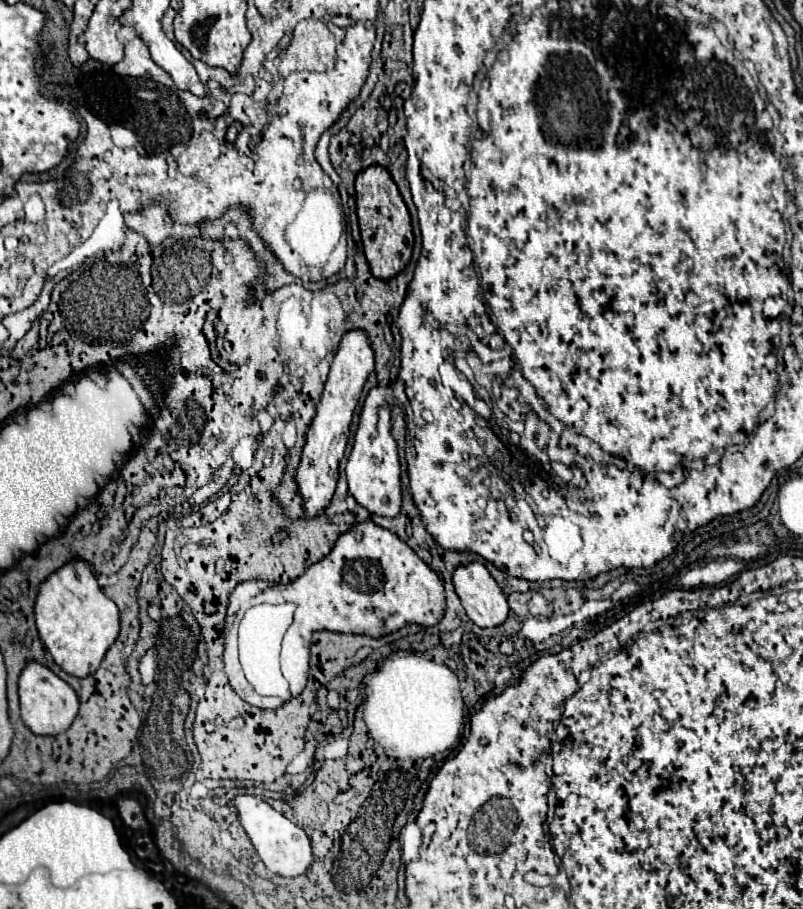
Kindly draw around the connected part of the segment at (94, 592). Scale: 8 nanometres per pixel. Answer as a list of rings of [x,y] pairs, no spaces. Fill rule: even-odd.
[[[70,562],[70,564],[62,566],[62,570],[54,572],[46,582],[42,582],[38,598],[36,598],[36,626],[40,632],[40,640],[44,642],[46,650],[52,654],[54,662],[64,672],[68,672],[70,676],[76,676],[76,678],[92,676],[98,670],[106,650],[114,644],[114,640],[118,638],[118,632],[120,632],[118,608],[112,600],[108,600],[104,596],[88,562]]]

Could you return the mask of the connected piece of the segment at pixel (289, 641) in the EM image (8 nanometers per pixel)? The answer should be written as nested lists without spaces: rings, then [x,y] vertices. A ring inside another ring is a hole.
[[[372,520],[354,524],[348,532],[340,534],[334,544],[334,552],[322,558],[318,564],[312,564],[306,574],[296,578],[290,584],[270,584],[262,580],[242,582],[230,594],[230,604],[226,612],[226,644],[224,644],[224,664],[230,686],[234,692],[248,704],[258,708],[278,708],[284,704],[282,698],[266,698],[254,692],[254,688],[244,678],[242,666],[238,662],[238,624],[244,612],[256,604],[282,604],[294,602],[298,608],[294,612],[294,622],[288,628],[282,642],[282,674],[288,680],[290,694],[300,694],[308,678],[308,660],[310,660],[310,638],[316,630],[332,632],[352,632],[368,634],[378,638],[382,634],[394,632],[404,624],[422,624],[434,626],[444,612],[444,590],[438,574],[430,570],[418,554],[400,540],[388,528],[374,524]]]

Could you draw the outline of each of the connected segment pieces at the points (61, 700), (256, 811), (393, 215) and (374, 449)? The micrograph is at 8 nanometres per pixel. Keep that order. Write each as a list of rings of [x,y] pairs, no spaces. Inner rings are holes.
[[[28,662],[18,680],[18,694],[20,694],[20,712],[22,722],[38,736],[56,736],[70,728],[78,714],[78,696],[76,692],[60,680],[54,672],[38,662]]]
[[[238,794],[234,796],[232,802],[238,810],[238,820],[242,828],[246,830],[258,858],[266,864],[270,872],[280,876],[298,876],[306,872],[306,868],[312,864],[312,850],[310,850],[310,840],[302,828],[292,824],[282,812],[274,810],[270,804],[266,804],[258,796]]]
[[[370,166],[356,176],[356,212],[360,220],[360,234],[370,272],[378,280],[392,280],[400,274],[412,256],[414,234],[408,208],[386,168]]]
[[[376,386],[362,406],[356,440],[346,464],[348,490],[366,510],[378,516],[398,516],[402,508],[402,480],[398,446],[390,432],[390,406],[385,400],[386,386]]]

